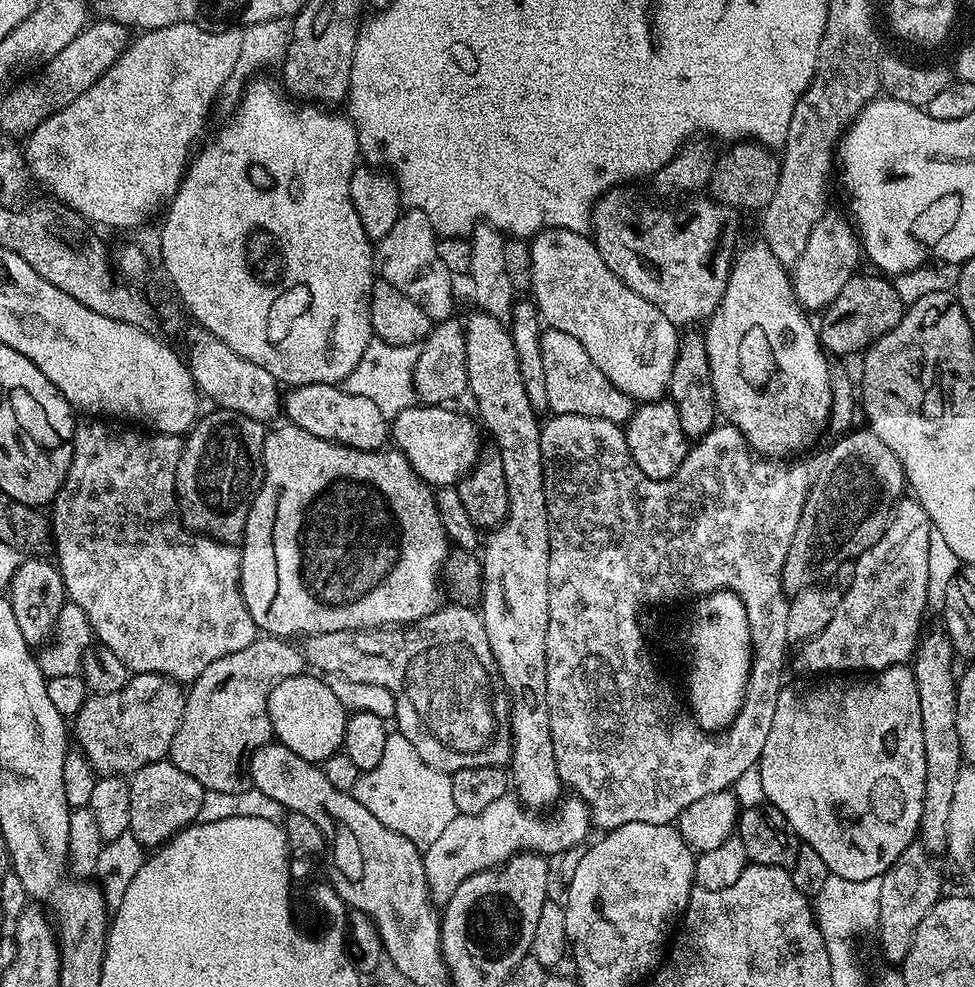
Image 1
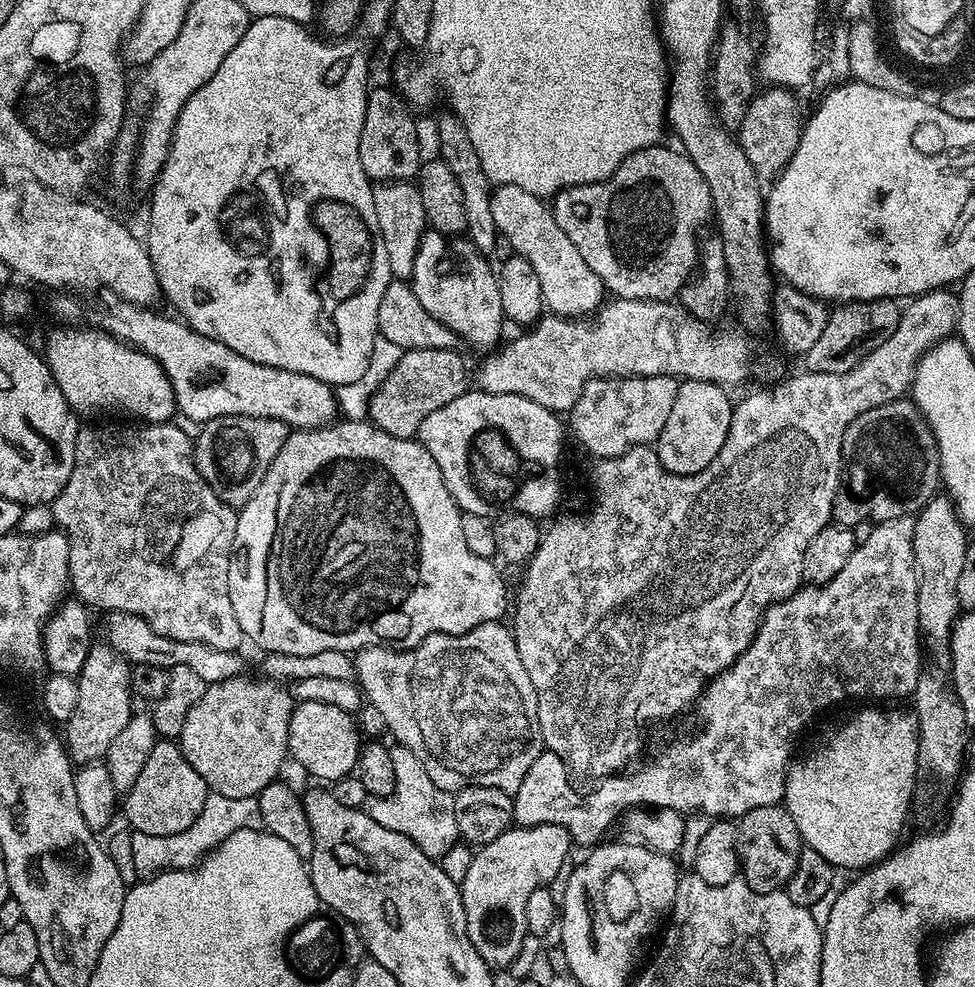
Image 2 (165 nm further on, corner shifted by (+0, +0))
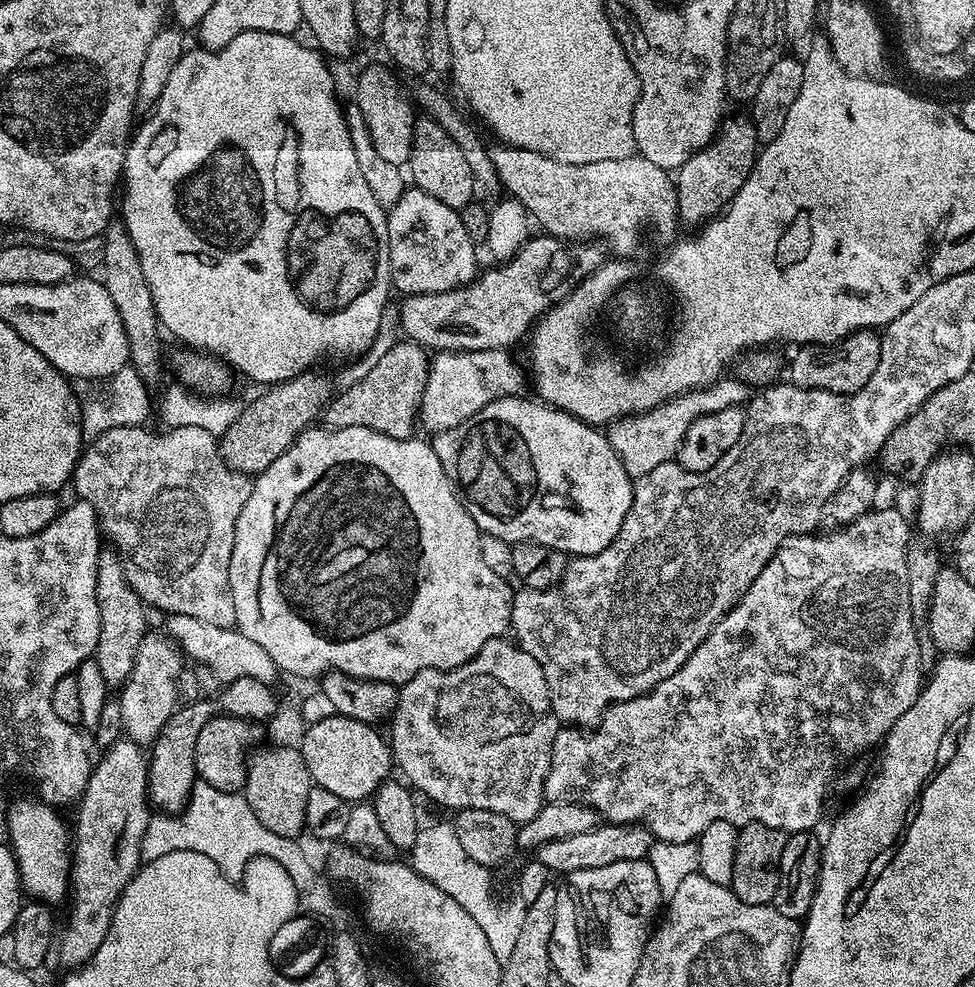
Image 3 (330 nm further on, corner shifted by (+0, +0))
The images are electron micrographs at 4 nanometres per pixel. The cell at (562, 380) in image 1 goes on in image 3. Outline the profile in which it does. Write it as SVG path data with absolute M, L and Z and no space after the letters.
M721 378L706 388L683 392L649 412L640 412L637 416L622 416L607 425L606 435L610 446L618 454L629 476L639 478L642 474L650 474L654 466L673 463L682 446L682 438L686 438L686 430L690 430L690 426L698 418L743 405L750 396L749 385L739 378L728 379Z

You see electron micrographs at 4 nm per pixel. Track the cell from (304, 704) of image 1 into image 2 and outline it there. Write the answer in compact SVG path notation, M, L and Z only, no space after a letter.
M299 701L288 717L288 751L306 771L320 780L335 782L355 773L362 739L356 729L353 713L328 706L326 702Z

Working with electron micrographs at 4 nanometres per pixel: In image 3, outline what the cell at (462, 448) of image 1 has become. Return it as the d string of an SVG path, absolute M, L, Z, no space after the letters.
M523 395L504 396L501 400L490 402L490 406L478 410L470 418L466 418L466 422L445 432L435 433L431 437L430 443L434 454L438 454L438 462L442 462L442 470L446 470L446 474L452 479L452 485L455 486L460 501L466 506L470 518L474 518L474 522L479 526L483 535L502 538L502 542L510 545L541 544L547 548L558 550L569 558L593 556L606 550L606 546L610 546L610 542L614 542L614 538L622 530L622 522L632 505L633 477L629 476L627 470L624 469L618 454L610 446L607 435L599 427L585 424L583 420L579 420L577 416L571 416L561 408L551 407L543 402L537 402L535 399L532 399L533 401L524 399Z

